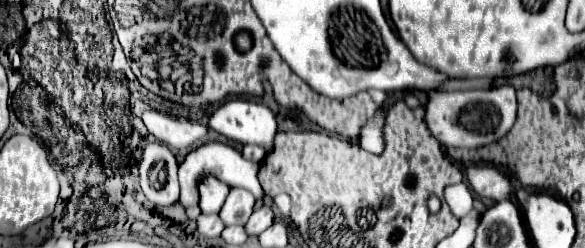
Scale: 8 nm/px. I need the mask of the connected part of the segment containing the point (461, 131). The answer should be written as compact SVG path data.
M502 85L498 89L480 91L452 91L452 93L430 93L426 105L426 123L432 135L444 147L474 149L502 139L516 121L516 89Z

